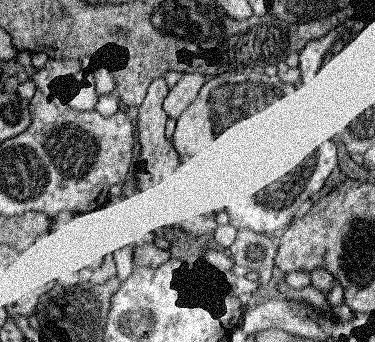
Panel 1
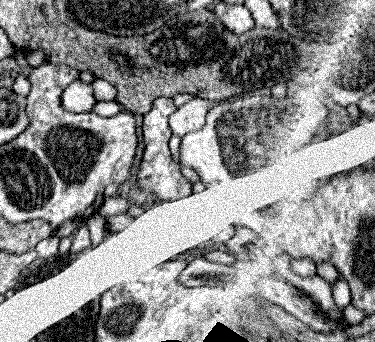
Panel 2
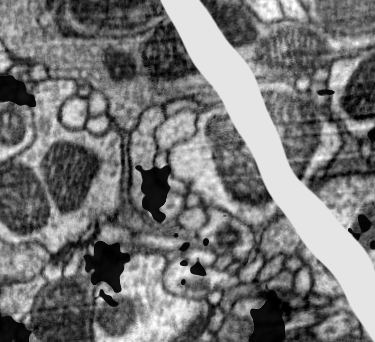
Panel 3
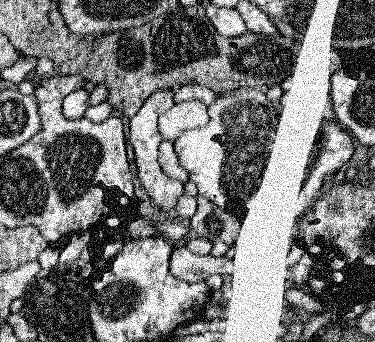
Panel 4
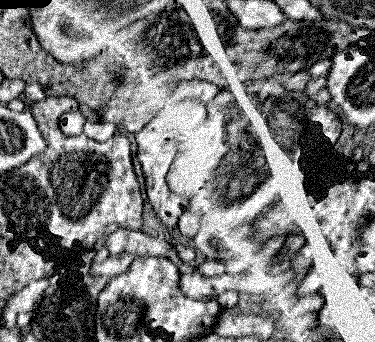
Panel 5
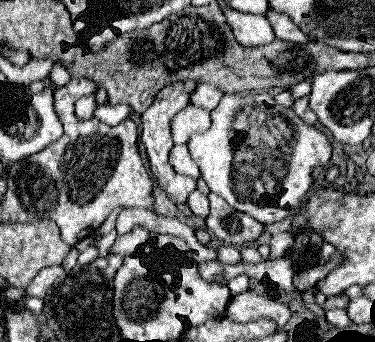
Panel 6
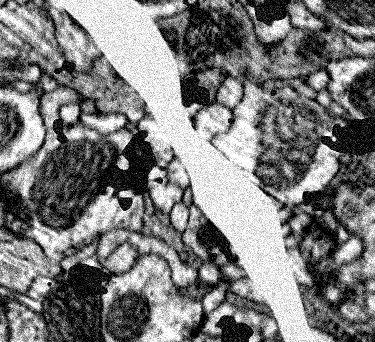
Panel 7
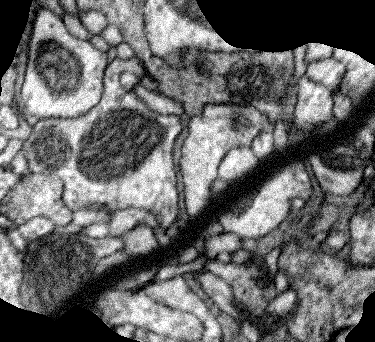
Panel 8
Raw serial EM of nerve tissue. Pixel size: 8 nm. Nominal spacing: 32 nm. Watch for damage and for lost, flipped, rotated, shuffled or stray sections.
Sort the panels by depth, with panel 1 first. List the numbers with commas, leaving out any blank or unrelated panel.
1, 2, 3, 4, 5, 6, 7, 8

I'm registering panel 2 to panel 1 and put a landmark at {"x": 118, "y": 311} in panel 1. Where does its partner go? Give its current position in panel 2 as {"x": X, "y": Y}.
{"x": 103, "y": 311}

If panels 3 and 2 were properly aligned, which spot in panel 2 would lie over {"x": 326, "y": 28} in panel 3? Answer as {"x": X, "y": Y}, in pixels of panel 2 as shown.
{"x": 303, "y": 36}

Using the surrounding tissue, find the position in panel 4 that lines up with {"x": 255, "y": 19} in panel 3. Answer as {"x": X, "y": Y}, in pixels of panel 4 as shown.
{"x": 216, "y": 31}

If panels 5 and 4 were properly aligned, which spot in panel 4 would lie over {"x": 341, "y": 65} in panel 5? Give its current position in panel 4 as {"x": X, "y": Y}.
{"x": 338, "y": 87}

